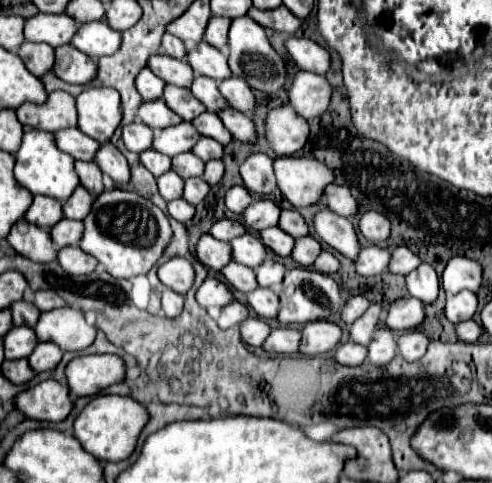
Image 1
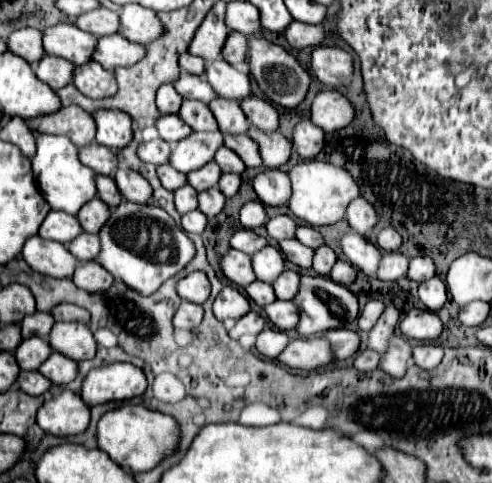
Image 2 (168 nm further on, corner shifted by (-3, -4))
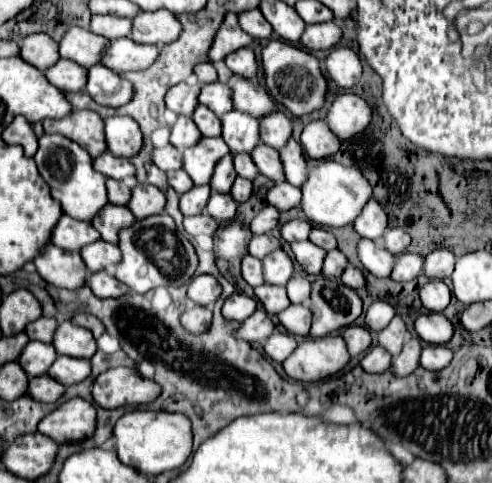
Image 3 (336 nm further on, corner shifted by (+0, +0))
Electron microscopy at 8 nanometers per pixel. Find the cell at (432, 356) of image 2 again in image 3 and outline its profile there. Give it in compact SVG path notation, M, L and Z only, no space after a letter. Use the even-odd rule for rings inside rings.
M428 345L422 349L420 365L430 371L440 371L452 361L452 351L444 345Z

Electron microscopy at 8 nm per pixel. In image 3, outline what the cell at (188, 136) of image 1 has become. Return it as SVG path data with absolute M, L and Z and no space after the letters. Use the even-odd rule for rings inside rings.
M204 137L198 145L184 149L184 171L192 177L194 185L208 185L216 161L220 161L226 153L230 153L230 149L224 145L222 137Z

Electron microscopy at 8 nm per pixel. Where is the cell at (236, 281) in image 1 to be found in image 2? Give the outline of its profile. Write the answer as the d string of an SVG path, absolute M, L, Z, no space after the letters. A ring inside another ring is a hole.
M255 279L251 285L247 285L247 287L245 287L245 293L247 293L249 299L253 299L259 307L261 307L261 305L267 305L267 303L273 303L273 301L277 299L275 293L273 293L273 287L267 285L265 281L259 281L259 279Z

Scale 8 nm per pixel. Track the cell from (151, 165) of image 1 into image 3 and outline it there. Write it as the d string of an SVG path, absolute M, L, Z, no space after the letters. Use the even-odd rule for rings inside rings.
M180 169L180 171L172 171L172 173L168 173L168 183L170 183L170 187L172 187L176 193L180 193L180 195L194 187L192 179L190 179L188 173L184 173L182 169Z

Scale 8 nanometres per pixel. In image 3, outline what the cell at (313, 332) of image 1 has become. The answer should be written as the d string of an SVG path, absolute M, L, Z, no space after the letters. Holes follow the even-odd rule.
M350 325L344 329L342 333L346 345L348 345L348 351L350 355L362 355L364 351L370 349L372 345L372 337L370 337L370 331L366 327L356 327L356 325Z

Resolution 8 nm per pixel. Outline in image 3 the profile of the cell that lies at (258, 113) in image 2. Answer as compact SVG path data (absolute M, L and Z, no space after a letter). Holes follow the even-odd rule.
M280 111L270 113L260 119L260 135L266 145L272 145L274 149L280 151L292 137L292 123Z

